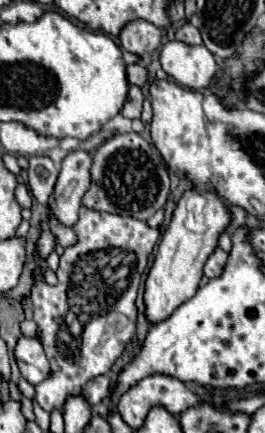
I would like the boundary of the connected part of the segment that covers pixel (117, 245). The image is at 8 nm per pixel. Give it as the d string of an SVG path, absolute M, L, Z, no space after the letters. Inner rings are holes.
M84 206L74 230L78 234L78 244L66 248L60 256L60 268L56 272L58 284L48 286L46 282L36 282L30 296L34 322L42 330L42 344L52 366L52 380L44 380L36 386L36 402L46 412L52 412L52 408L62 408L66 396L80 392L90 378L110 372L114 360L136 336L136 296L142 280L140 276L148 266L148 256L152 254L154 244L160 238L160 230L150 228L142 220L96 212ZM74 320L84 326L78 346L80 354L66 354L56 346L56 340L60 326L62 334L72 336L70 324Z

